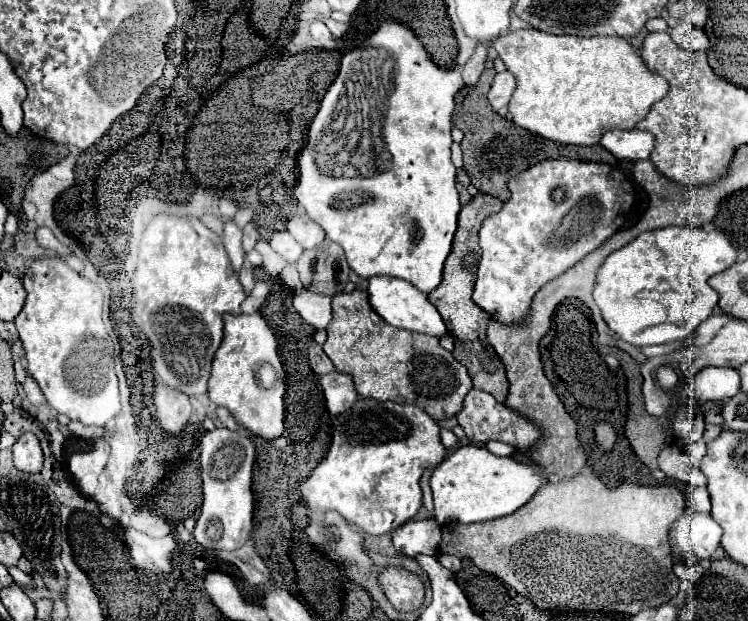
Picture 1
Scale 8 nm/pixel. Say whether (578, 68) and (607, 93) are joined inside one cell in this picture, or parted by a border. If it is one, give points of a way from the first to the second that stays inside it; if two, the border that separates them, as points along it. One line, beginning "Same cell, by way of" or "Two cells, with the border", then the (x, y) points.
Same cell, by way of (595, 72)

